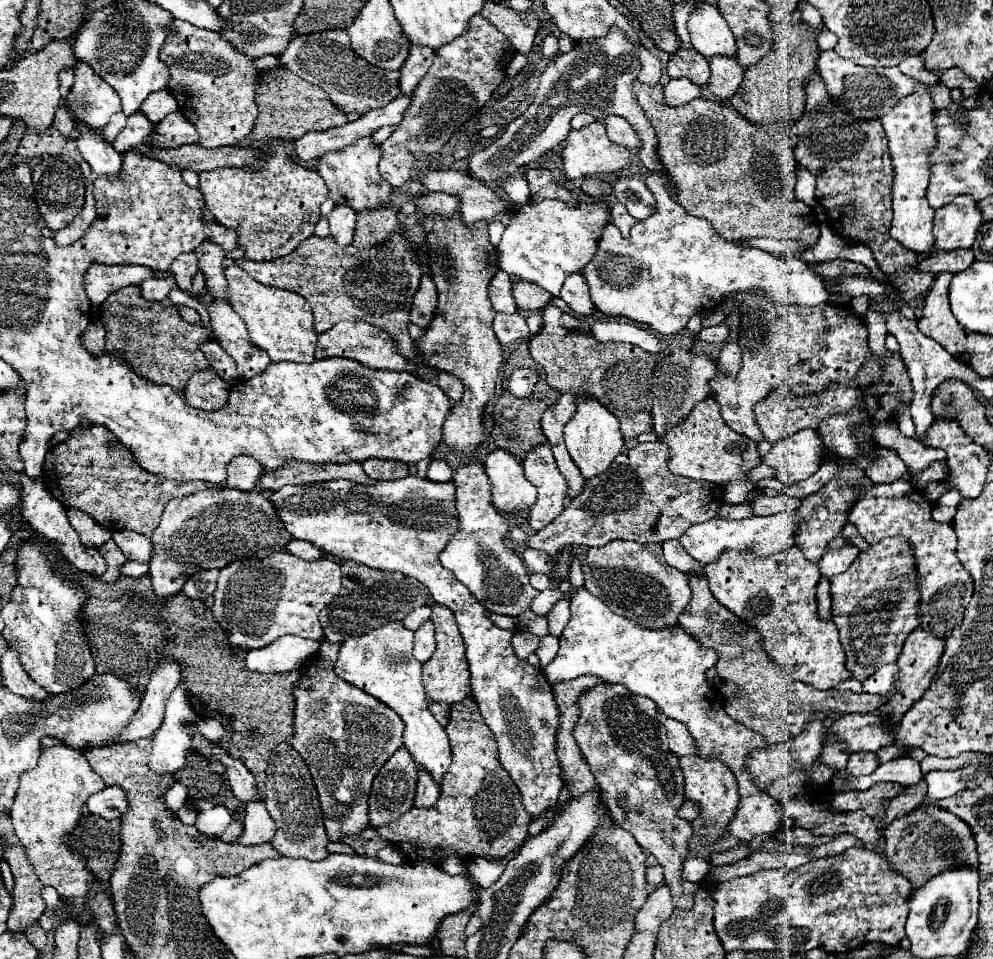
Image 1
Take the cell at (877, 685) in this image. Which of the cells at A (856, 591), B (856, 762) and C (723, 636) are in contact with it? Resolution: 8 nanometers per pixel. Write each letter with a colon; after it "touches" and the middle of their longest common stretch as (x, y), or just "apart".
A: touches (878, 669)
B: apart
C: touches (874, 694)

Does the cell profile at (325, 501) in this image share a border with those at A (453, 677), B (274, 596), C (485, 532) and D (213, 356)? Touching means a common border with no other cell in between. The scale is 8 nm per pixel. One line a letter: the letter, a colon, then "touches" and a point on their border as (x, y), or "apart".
A: touches (461, 637)
B: touches (333, 556)
C: touches (445, 546)
D: apart

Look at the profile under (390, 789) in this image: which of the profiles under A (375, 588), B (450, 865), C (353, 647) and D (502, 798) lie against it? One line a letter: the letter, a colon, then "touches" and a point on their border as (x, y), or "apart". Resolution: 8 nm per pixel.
A: apart
B: apart
C: touches (409, 753)
D: touches (395, 818)

